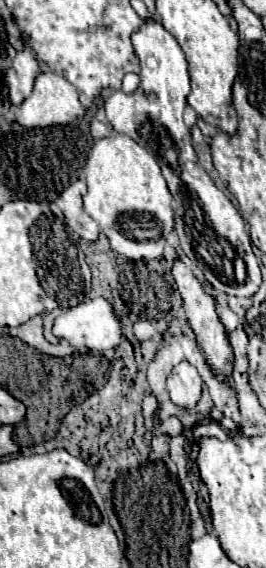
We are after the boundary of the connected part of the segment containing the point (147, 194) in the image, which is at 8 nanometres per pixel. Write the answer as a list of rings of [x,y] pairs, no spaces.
[[[115,134],[93,144],[83,172],[89,188],[83,196],[83,208],[101,226],[111,250],[129,260],[159,258],[165,234],[173,230],[173,196],[155,158],[129,136]]]

